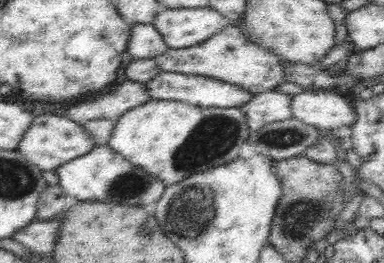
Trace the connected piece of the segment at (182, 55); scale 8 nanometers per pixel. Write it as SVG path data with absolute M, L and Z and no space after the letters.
M236 24L228 25L200 44L179 49L167 48L166 52L153 59L161 71L208 76L228 84L235 84L252 94L268 92L285 81L285 72L278 56L254 44Z

